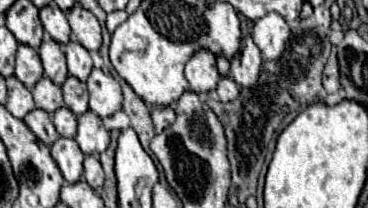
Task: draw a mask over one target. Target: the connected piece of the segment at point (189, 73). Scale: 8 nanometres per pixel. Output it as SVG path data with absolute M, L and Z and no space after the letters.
M196 52L186 64L186 80L190 82L190 90L196 94L208 94L218 86L218 70L216 58L210 52Z

